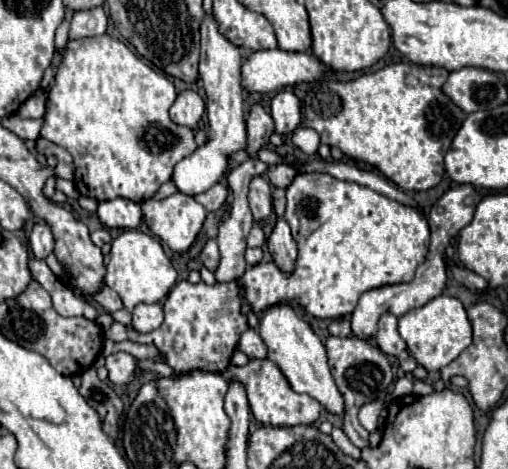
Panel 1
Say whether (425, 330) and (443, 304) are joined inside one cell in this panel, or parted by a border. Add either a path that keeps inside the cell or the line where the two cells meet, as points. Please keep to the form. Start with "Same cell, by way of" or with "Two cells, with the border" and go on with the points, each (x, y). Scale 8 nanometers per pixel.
Same cell, by way of (429, 323)

